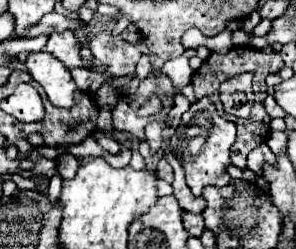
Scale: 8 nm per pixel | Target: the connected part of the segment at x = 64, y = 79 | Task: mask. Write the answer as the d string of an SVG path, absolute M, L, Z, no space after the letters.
M32 52L26 58L30 76L44 88L48 100L58 108L72 108L76 84L70 70L48 52Z

